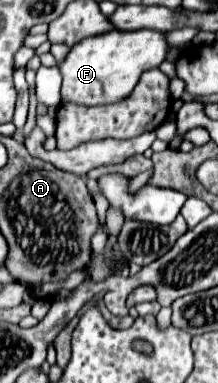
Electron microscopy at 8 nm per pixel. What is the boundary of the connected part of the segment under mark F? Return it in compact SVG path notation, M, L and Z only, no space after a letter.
M110 30L100 36L90 36L78 42L66 60L60 64L62 72L62 102L76 102L84 106L98 106L98 104L112 104L126 98L140 74L152 68L158 68L172 44L166 42L166 32L162 30L132 30L132 32L118 32Z

